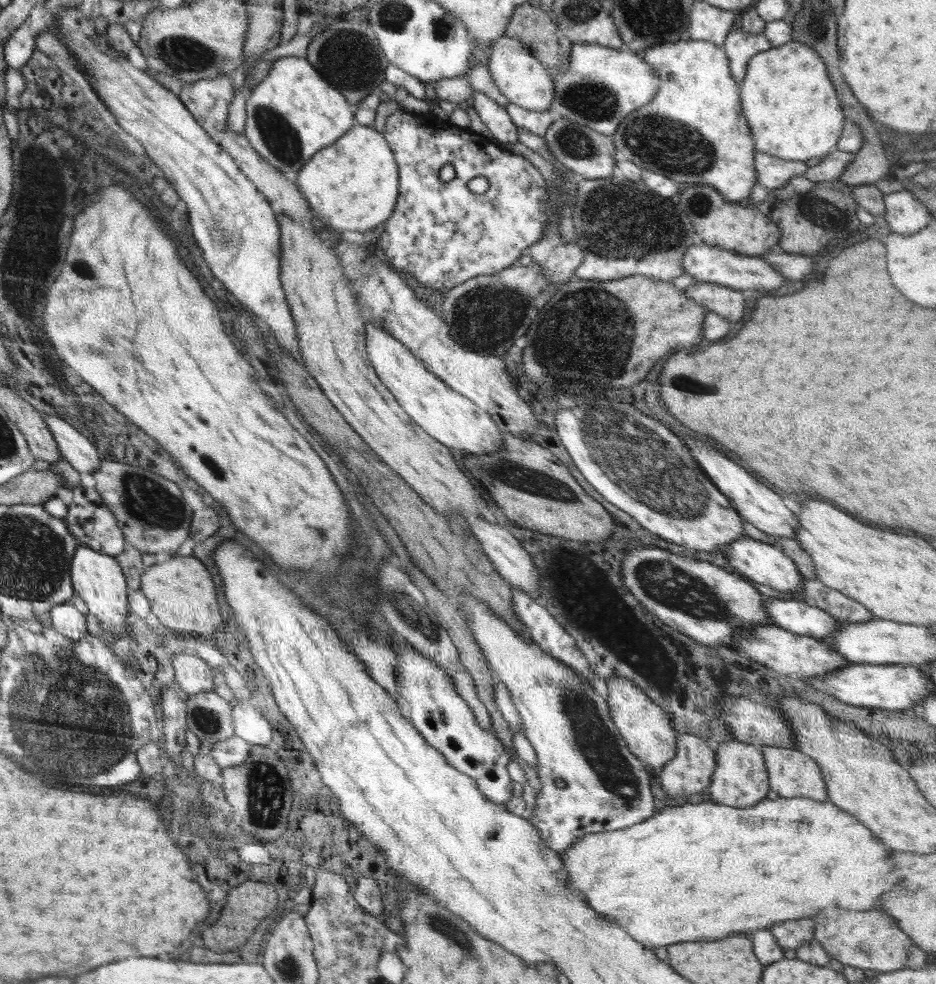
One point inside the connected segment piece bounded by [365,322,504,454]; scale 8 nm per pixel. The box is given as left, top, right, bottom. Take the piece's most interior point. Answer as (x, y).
(452, 419)

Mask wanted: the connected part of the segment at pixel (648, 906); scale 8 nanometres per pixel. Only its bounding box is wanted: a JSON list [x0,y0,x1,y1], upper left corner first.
[560,797,894,947]

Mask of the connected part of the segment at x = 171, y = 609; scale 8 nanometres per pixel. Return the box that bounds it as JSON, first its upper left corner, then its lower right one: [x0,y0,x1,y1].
[139,555,220,634]

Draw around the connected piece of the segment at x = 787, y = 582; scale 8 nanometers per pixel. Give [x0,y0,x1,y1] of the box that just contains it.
[723,535,804,593]

